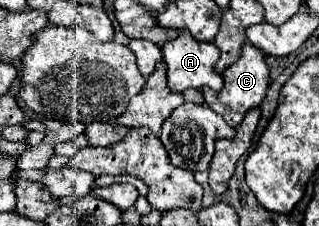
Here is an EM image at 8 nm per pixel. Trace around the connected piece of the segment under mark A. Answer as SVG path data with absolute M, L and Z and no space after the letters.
M181 31L177 39L171 39L163 43L163 61L167 63L167 79L169 79L169 89L173 93L181 93L189 87L201 89L201 87L211 87L219 91L223 87L223 77L215 71L215 63L219 61L221 51L215 47L215 43L205 43L205 41L195 41L187 31Z

